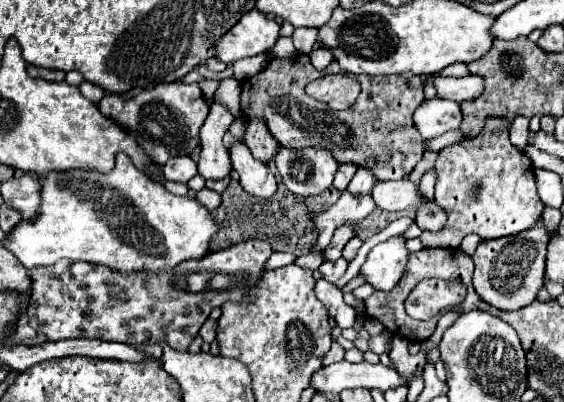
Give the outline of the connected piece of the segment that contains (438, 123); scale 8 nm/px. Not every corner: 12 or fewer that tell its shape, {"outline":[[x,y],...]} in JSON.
{"outline":[[425,99],[413,113],[423,139],[457,129],[455,101]]}

